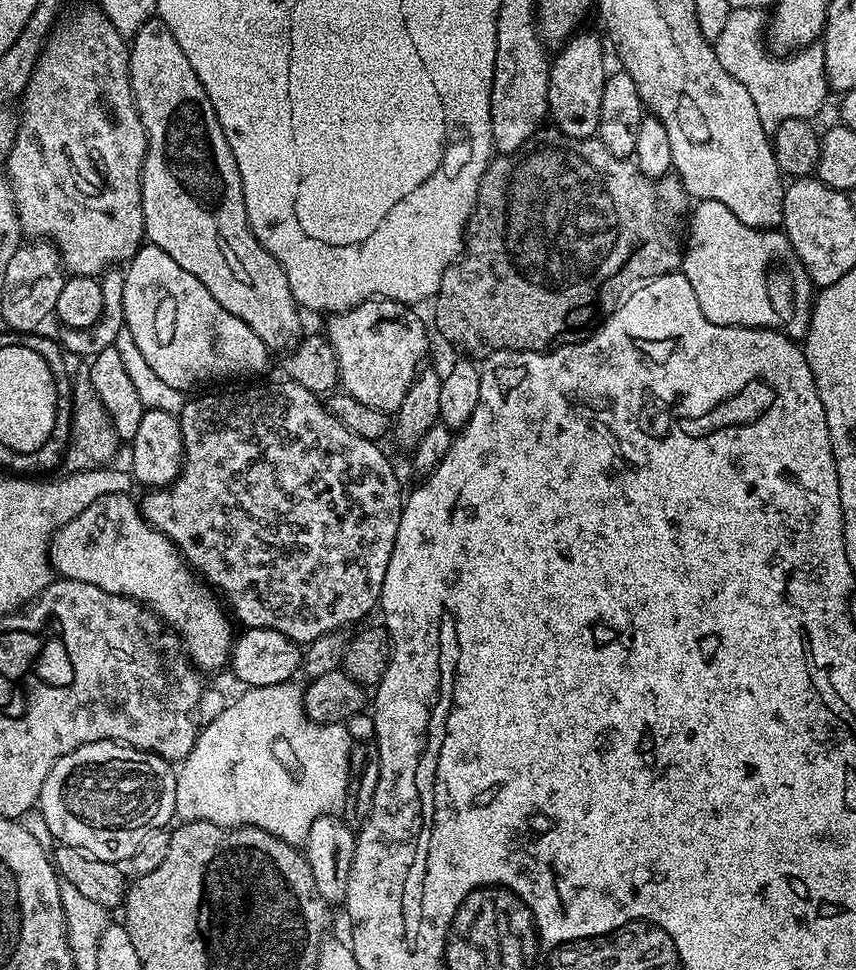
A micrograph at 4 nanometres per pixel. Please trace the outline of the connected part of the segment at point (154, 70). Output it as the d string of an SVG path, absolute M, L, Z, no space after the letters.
M158 18L146 20L137 29L135 35L131 37L128 69L132 79L132 97L136 100L136 109L140 115L144 133L148 135L148 149L144 155L144 169L140 179L142 182L144 234L147 243L166 250L166 254L170 254L170 258L174 258L174 262L178 262L178 266L182 266L182 270L194 274L194 278L198 278L198 282L202 282L202 286L206 286L206 290L210 290L210 294L214 294L214 298L218 298L218 302L222 302L222 306L226 306L226 310L230 310L230 314L242 318L242 322L246 322L246 326L250 326L250 330L254 330L254 334L258 334L258 338L262 338L262 342L270 350L276 350L276 348L291 350L295 348L302 339L302 331L300 332L300 315L302 315L302 312L296 303L294 294L290 290L290 282L286 282L286 274L282 270L282 266L260 245L258 238L252 233L248 225L242 178L238 174L234 154L226 142L226 134L222 134L222 126L218 126L218 114L214 114L214 106L210 102L202 82L198 82L198 74L194 74L194 66L190 66L190 62L186 59L186 54L182 54L182 46L178 46L178 42L174 42L174 34L170 34L168 27Z

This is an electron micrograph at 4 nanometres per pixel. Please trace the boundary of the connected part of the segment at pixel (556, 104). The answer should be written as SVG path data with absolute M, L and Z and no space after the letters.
M577 31L563 41L557 56L553 55L548 70L548 116L551 123L570 138L592 138L599 133L602 114L602 86L606 75L606 44L592 32Z

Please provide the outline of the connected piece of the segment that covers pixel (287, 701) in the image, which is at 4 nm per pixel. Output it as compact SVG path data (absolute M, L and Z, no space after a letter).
M296 682L287 684L275 684L274 686L258 686L257 688L245 687L244 693L237 700L233 699L214 718L214 722L203 725L196 733L196 745L192 747L190 754L179 765L176 772L176 803L196 804L195 819L209 820L223 828L261 828L270 834L274 834L280 840L297 846L303 845L310 834L310 826L319 816L336 814L344 807L346 790L348 789L348 775L350 774L350 750L354 741L347 732L344 724L316 724L304 713L304 688L296 685Z

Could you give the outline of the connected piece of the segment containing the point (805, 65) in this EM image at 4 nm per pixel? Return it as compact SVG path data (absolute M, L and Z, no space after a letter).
M733 8L722 32L714 40L714 47L722 70L746 86L750 98L754 98L754 107L758 109L758 118L762 118L765 132L771 134L786 118L812 118L830 96L830 89L824 76L823 43L809 44L791 54L770 54L765 28L765 9Z

